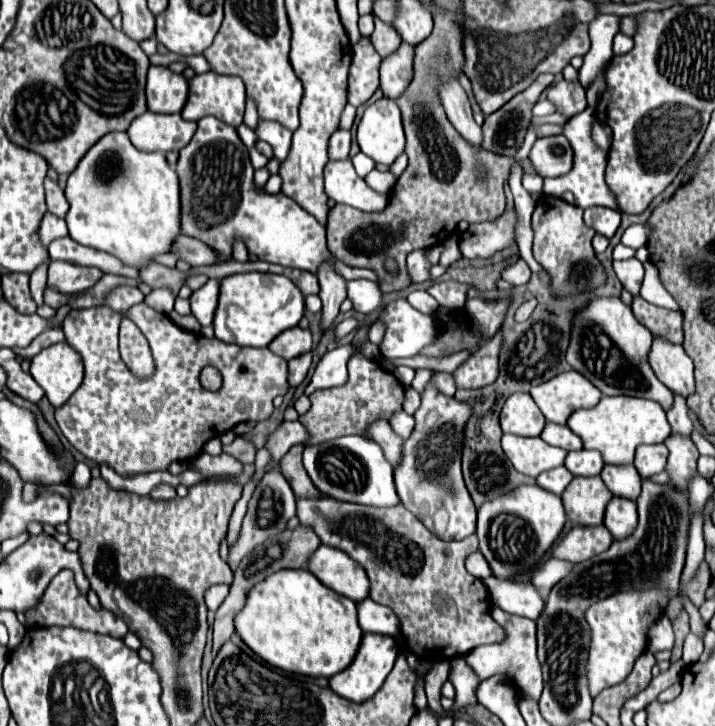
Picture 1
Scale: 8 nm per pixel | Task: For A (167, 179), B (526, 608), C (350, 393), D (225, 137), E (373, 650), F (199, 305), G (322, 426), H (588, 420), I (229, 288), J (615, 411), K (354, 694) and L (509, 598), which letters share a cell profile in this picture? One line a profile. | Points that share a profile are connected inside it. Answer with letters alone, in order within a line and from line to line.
A
B L
C G
D
E K
F
H J
I

